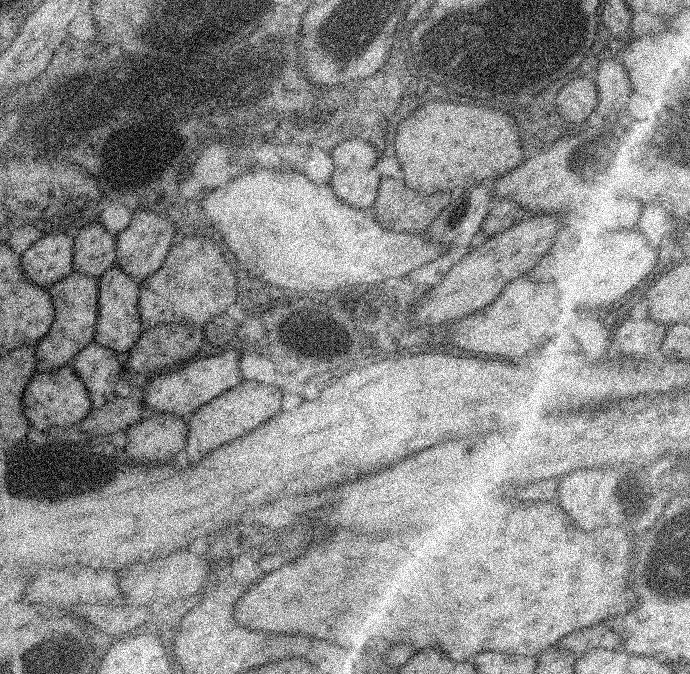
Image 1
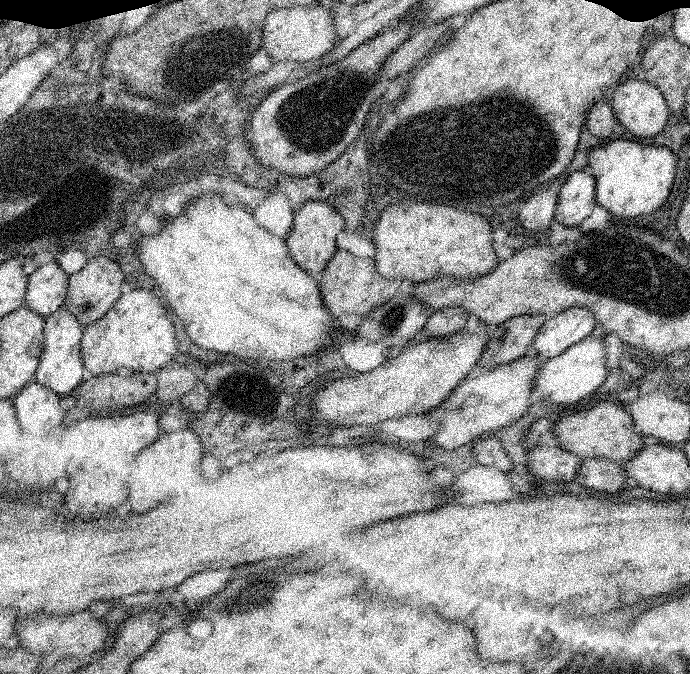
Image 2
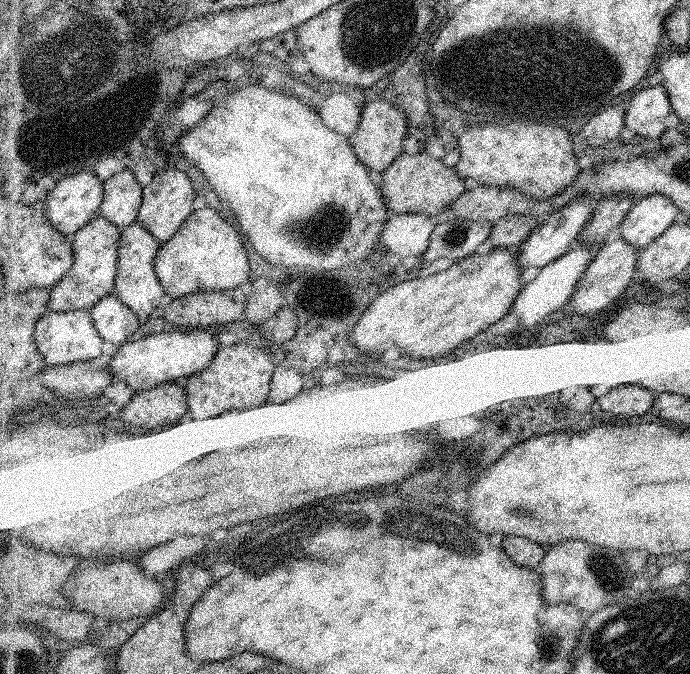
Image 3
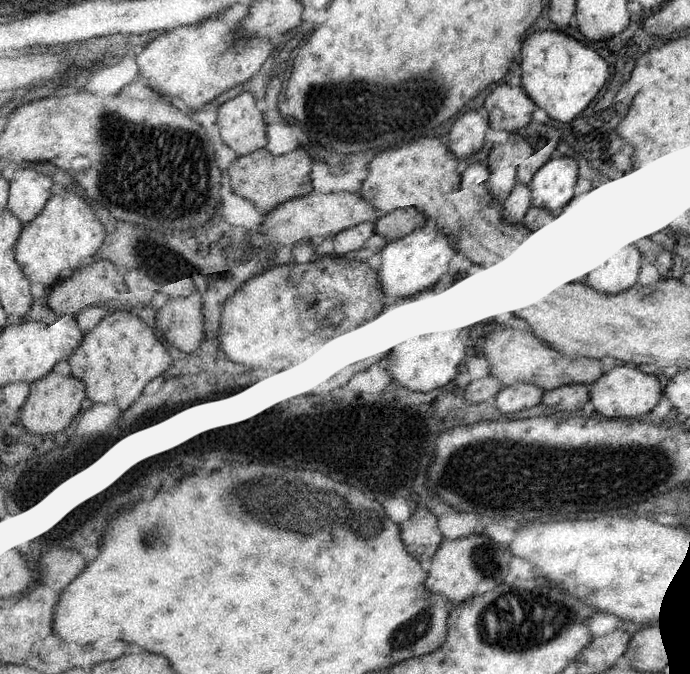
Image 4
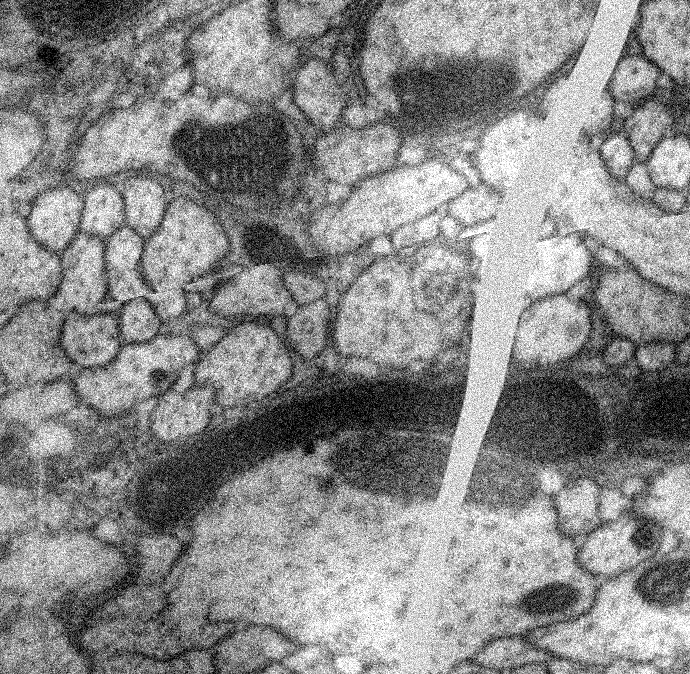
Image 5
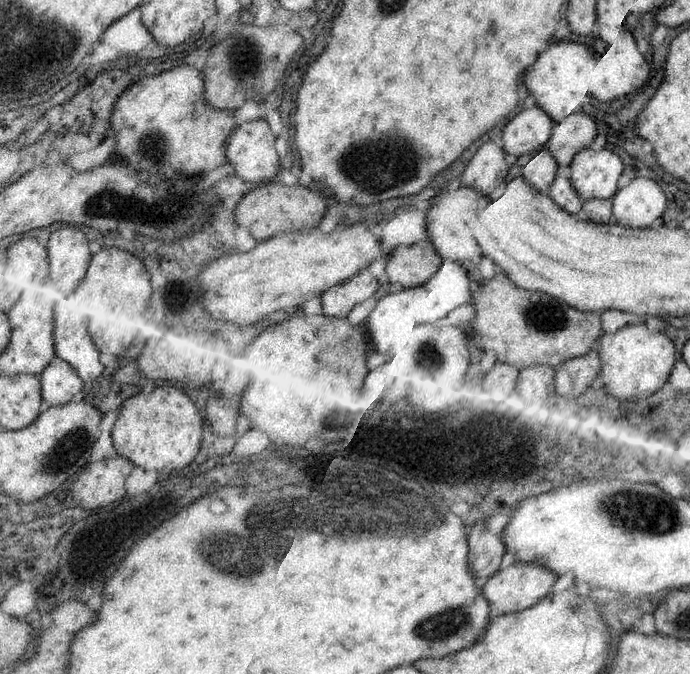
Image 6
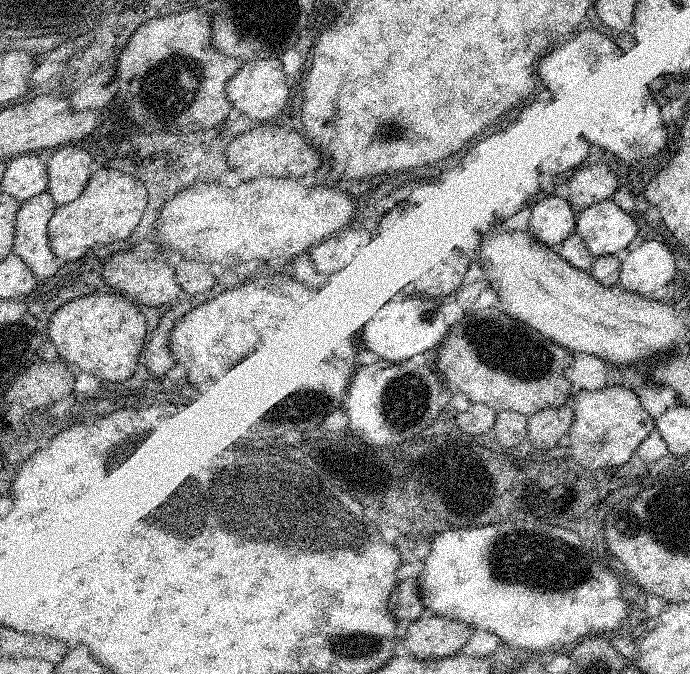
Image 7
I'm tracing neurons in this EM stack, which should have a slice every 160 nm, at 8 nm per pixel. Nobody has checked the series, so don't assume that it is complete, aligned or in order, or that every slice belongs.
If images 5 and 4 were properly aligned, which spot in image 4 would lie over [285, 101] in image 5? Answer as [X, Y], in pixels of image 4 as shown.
[198, 121]

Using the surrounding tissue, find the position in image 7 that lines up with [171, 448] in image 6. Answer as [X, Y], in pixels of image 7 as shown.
[114, 360]

